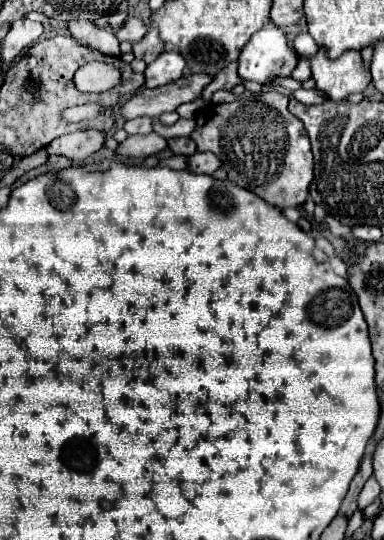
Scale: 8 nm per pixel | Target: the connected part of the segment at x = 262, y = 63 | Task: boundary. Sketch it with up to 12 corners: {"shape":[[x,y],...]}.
{"shape":[[269,20],[239,56],[239,76],[265,86],[299,56]]}

